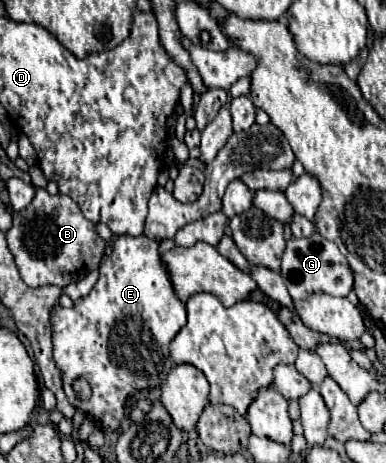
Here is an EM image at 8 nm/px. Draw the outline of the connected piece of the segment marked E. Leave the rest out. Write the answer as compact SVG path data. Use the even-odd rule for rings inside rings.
M120 235L114 241L114 253L102 261L100 277L92 291L86 297L74 301L74 305L68 309L60 305L52 307L50 319L54 363L60 369L64 393L70 405L74 409L82 409L100 425L100 429L108 429L110 433L114 433L126 419L126 401L136 391L160 387L170 369L174 367L168 355L168 345L176 337L176 333L186 325L186 305L174 295L168 269L160 259L158 241L146 235ZM78 377L86 377L92 385L92 397L88 401L76 399L72 381Z

